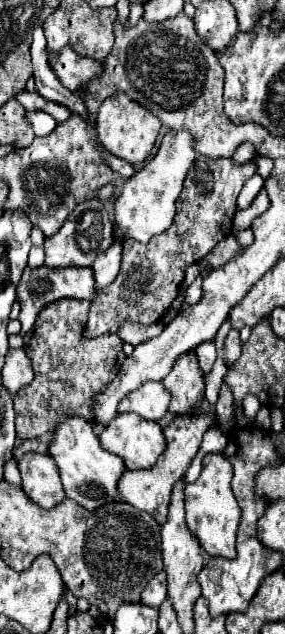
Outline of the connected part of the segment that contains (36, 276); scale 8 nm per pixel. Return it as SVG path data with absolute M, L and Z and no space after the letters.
M38 266L38 268L24 268L24 274L20 278L20 286L16 288L16 300L20 302L20 324L22 324L22 334L26 334L32 324L36 322L40 310L60 298L84 298L90 300L96 296L96 288L94 288L94 278L92 278L92 270L48 270L46 266Z

